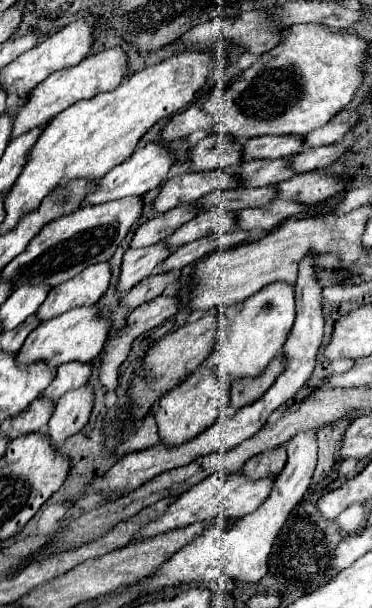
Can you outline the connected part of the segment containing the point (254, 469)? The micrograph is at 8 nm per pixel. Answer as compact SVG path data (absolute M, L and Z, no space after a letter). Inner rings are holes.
M277 446L275 450L261 452L245 462L243 474L249 478L261 478L263 474L279 474L287 462L287 450L283 446Z

